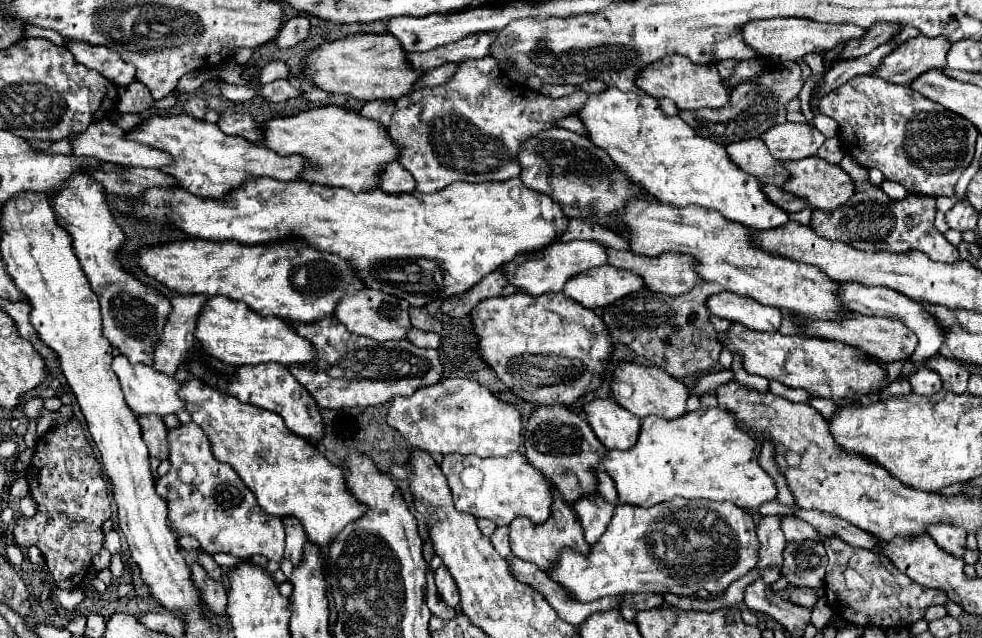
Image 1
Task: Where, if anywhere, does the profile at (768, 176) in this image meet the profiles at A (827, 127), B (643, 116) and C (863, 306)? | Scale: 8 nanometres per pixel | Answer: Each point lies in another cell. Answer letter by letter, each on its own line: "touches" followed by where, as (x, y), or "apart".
A: apart
B: touches (741, 169)
C: apart

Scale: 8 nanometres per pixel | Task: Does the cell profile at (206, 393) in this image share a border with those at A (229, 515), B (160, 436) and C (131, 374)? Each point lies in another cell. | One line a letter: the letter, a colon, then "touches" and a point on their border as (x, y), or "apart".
A: touches (234, 471)
B: apart
C: touches (181, 397)

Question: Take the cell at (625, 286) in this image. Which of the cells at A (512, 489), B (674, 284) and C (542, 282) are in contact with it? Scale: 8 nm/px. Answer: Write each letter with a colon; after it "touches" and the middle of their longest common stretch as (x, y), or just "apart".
A: apart
B: touches (630, 271)
C: touches (580, 272)

